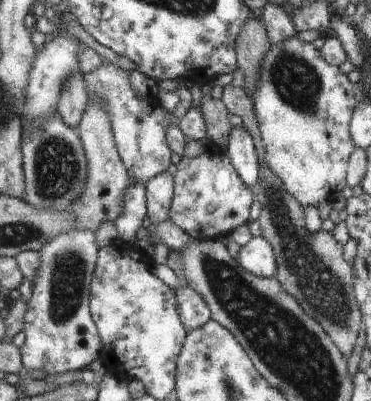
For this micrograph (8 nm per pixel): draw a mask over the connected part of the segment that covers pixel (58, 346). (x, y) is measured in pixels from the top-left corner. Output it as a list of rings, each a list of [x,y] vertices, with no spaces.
[[[72,228],[45,241],[39,249],[39,268],[24,314],[25,342],[19,349],[24,371],[40,370],[48,375],[79,374],[92,361],[103,359],[102,340],[89,308],[90,284],[98,250],[94,233]]]

